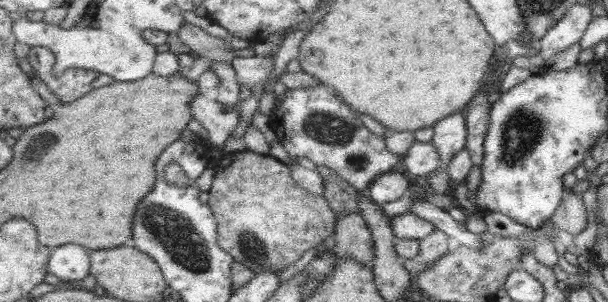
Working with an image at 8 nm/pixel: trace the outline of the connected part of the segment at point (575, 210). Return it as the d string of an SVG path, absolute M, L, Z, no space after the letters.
M565 189L562 196L558 209L546 226L550 224L551 228L559 230L561 234L571 233L575 237L587 226L586 208L582 198L572 190Z

